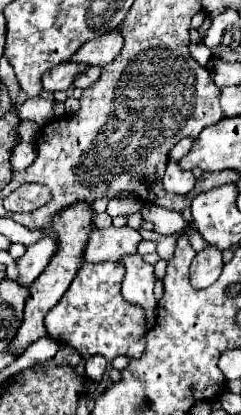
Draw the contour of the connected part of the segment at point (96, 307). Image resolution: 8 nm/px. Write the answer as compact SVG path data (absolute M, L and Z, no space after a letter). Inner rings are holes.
M110 261L83 263L71 281L59 303L47 313L45 327L49 337L75 347L83 359L93 355L103 355L105 359L115 359L119 355L129 359L139 359L145 351L145 311L133 303L127 303L121 295L123 265Z

